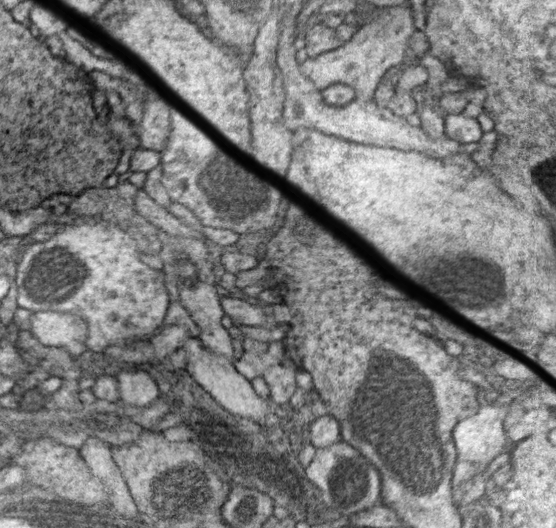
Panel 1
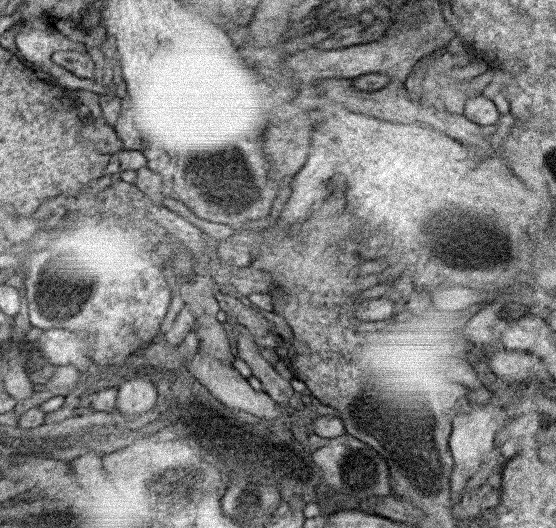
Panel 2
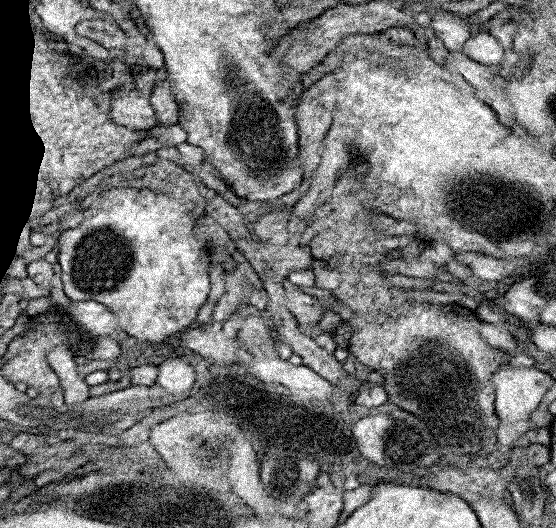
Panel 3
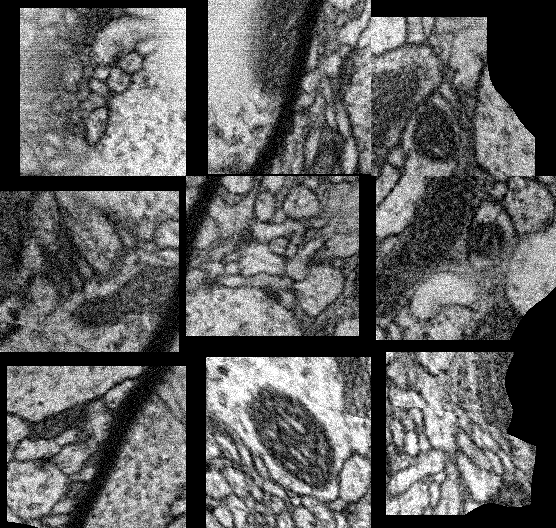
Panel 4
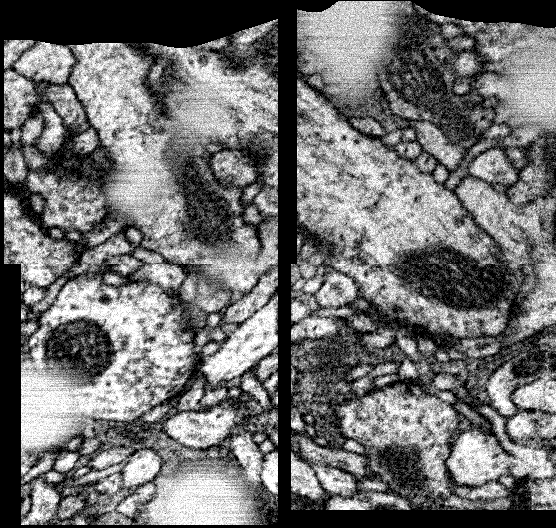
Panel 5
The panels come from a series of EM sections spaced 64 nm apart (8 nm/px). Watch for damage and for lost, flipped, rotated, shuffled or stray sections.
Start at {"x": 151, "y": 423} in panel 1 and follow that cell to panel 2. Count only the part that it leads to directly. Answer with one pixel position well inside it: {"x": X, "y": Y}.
{"x": 127, "y": 424}

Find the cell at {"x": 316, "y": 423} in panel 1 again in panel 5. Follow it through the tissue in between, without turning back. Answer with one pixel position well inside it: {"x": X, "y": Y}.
{"x": 335, "y": 481}

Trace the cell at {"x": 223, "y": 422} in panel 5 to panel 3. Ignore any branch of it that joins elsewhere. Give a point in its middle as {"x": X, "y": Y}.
{"x": 208, "y": 340}

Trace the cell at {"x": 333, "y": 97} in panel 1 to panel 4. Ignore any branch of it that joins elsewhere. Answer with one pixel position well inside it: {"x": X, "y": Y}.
{"x": 96, "y": 123}

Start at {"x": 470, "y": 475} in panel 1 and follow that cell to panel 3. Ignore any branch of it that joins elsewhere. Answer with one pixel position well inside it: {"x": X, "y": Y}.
{"x": 506, "y": 436}

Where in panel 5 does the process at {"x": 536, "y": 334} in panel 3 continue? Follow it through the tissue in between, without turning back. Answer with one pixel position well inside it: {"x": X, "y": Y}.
{"x": 523, "y": 424}

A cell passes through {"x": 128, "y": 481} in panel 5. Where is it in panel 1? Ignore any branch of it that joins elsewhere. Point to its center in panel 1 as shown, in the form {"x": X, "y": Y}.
{"x": 139, "y": 387}

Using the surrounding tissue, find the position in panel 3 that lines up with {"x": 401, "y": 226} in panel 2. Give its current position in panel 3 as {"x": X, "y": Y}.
{"x": 429, "y": 191}

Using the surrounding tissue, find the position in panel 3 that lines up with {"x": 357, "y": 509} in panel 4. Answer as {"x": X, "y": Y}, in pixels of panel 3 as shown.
{"x": 60, "y": 318}

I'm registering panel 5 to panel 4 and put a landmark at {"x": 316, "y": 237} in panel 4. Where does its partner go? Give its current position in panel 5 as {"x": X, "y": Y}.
{"x": 249, "y": 413}

